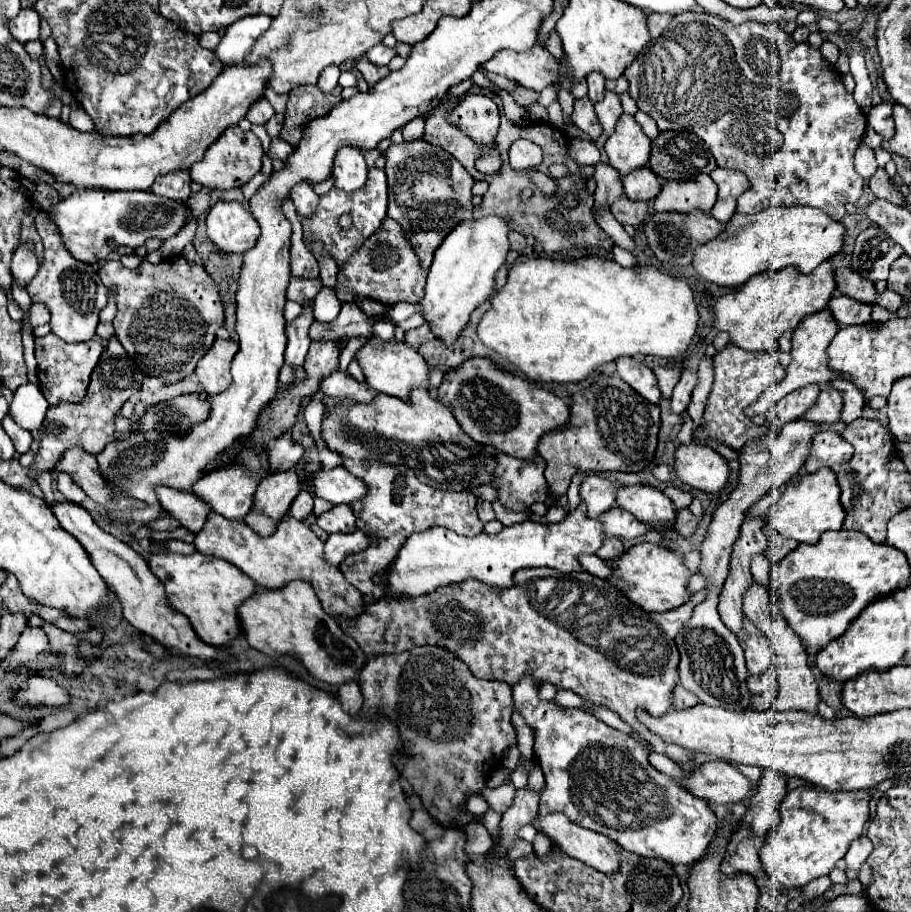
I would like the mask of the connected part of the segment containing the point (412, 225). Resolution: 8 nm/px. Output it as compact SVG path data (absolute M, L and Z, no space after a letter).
M426 141L398 143L386 151L388 175L388 217L398 221L406 239L414 245L420 265L428 269L432 255L454 225L472 219L472 185L470 173L444 149Z

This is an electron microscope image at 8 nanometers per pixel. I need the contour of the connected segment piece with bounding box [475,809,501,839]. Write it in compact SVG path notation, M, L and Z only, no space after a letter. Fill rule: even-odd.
M489 809L483 816L476 816L475 821L482 821L483 825L487 828L490 835L495 839L499 833L501 814Z

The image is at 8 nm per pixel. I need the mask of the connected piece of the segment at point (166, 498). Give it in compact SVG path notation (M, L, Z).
M158 489L158 501L166 505L166 513L172 515L180 527L190 533L198 533L210 515L210 507L196 499L192 493L178 493L178 489Z

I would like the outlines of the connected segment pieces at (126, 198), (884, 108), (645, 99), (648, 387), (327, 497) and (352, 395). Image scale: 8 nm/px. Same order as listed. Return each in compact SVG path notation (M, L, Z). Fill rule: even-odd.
M78 189L48 209L70 255L82 263L104 261L116 247L140 247L150 237L170 239L186 223L190 209L182 201L170 201L150 191L104 191Z
M884 101L880 105L874 105L868 113L868 125L888 141L894 135L894 121L892 121L892 103Z
M650 13L648 15L648 31L650 31L648 45L634 59L634 63L624 71L624 77L630 83L628 95L636 101L640 111L648 113L658 123L660 131L696 133L706 143L706 147L712 151L718 167L728 167L728 169L736 169L736 171L746 173L746 177L750 179L750 189L738 199L736 213L754 215L754 213L758 213L766 207L772 207L772 205L782 205L782 207L810 205L810 207L822 209L834 221L840 221L846 213L844 205L856 203L860 199L864 179L854 171L854 151L862 143L862 135L866 131L866 115L852 99L852 93L848 93L844 89L842 75L822 57L820 49L814 49L808 43L796 43L778 23L746 21L746 23L734 25L722 17L708 15L708 13L678 13L674 17L666 17L662 13ZM778 93L782 93L782 97L790 97L790 109L786 109L786 113L778 113Z
M620 357L620 359L616 359L616 365L618 365L618 375L630 387L634 387L644 399L648 399L652 403L660 401L660 391L658 391L652 369L648 369L642 361L638 361L634 357Z
M334 467L334 469L318 469L310 475L314 495L318 495L324 501L330 501L332 505L340 503L352 503L364 497L366 485L348 473L344 467Z
M334 371L328 377L324 377L320 381L318 387L324 395L330 397L348 397L352 401L366 401L370 403L378 393L374 389L370 389L366 383L358 383L354 381L346 371Z

